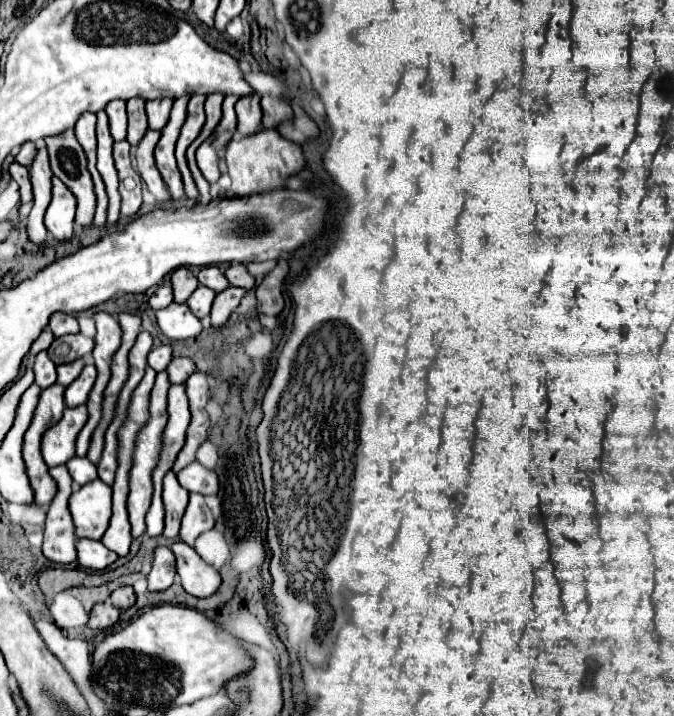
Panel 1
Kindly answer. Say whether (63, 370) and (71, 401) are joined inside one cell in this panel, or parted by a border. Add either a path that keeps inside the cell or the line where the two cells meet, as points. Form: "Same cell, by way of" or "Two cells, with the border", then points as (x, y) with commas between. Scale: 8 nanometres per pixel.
Two cells, with the border (66, 387), (79, 376), (88, 361)

